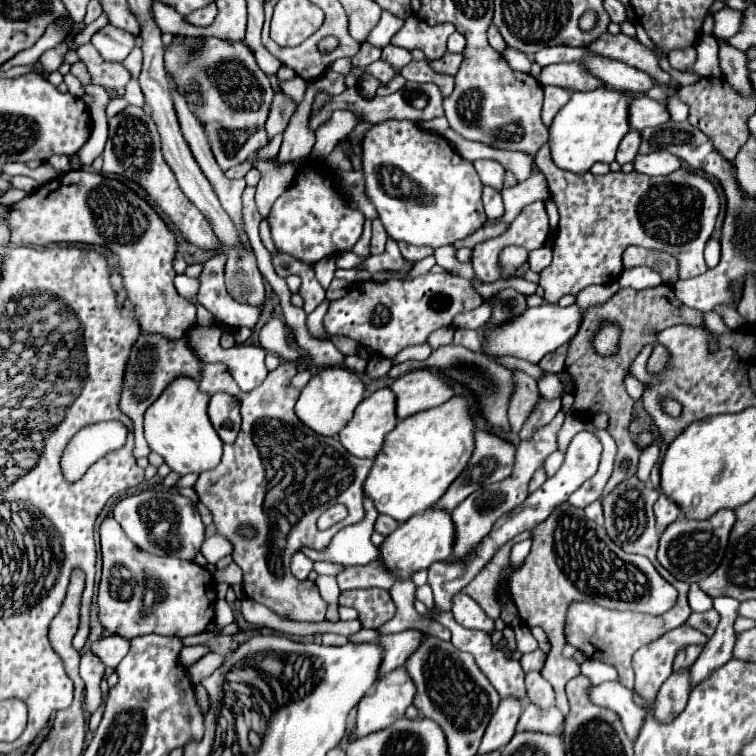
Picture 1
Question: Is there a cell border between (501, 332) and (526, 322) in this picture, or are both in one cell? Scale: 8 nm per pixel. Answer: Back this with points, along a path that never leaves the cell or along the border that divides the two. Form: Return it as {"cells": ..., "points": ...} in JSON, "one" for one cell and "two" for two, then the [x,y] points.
{"cells":"one","points":[[513,331]]}

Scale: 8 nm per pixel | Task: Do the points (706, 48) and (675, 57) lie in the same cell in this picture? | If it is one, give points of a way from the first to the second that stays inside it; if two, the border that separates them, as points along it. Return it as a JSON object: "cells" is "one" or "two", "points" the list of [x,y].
{"cells":"two","points":[[685,71],[689,67],[691,67],[691,65],[693,65],[693,63],[696,61],[696,49],[694,48],[694,46]]}

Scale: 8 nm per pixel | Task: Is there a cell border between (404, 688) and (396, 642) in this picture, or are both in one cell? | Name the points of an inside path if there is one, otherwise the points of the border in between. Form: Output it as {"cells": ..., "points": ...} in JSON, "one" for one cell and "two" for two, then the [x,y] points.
{"cells":"two","points":[[380,676],[385,675],[385,673],[389,673],[389,671],[393,671],[393,669],[398,669],[399,667],[406,666]]}

